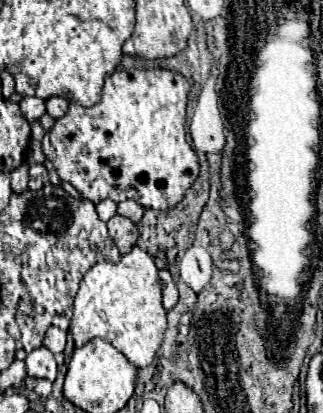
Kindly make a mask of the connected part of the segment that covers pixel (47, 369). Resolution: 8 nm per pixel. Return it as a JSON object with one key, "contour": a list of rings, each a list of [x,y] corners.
{"contour":[[[46,347],[34,349],[26,357],[26,369],[30,377],[36,377],[36,379],[44,377],[48,381],[56,379],[56,361],[54,361],[54,355]]]}

